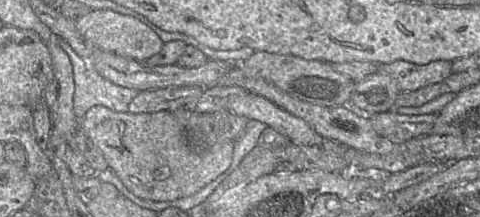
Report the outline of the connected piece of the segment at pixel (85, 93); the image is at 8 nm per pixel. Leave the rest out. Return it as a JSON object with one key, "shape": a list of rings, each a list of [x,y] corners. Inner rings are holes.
{"shape":[[[65,41],[60,46],[67,53],[73,67],[73,110],[81,120],[94,106],[104,106],[115,112],[129,112],[129,104],[139,91],[119,86],[102,77],[93,63],[80,55]]]}

